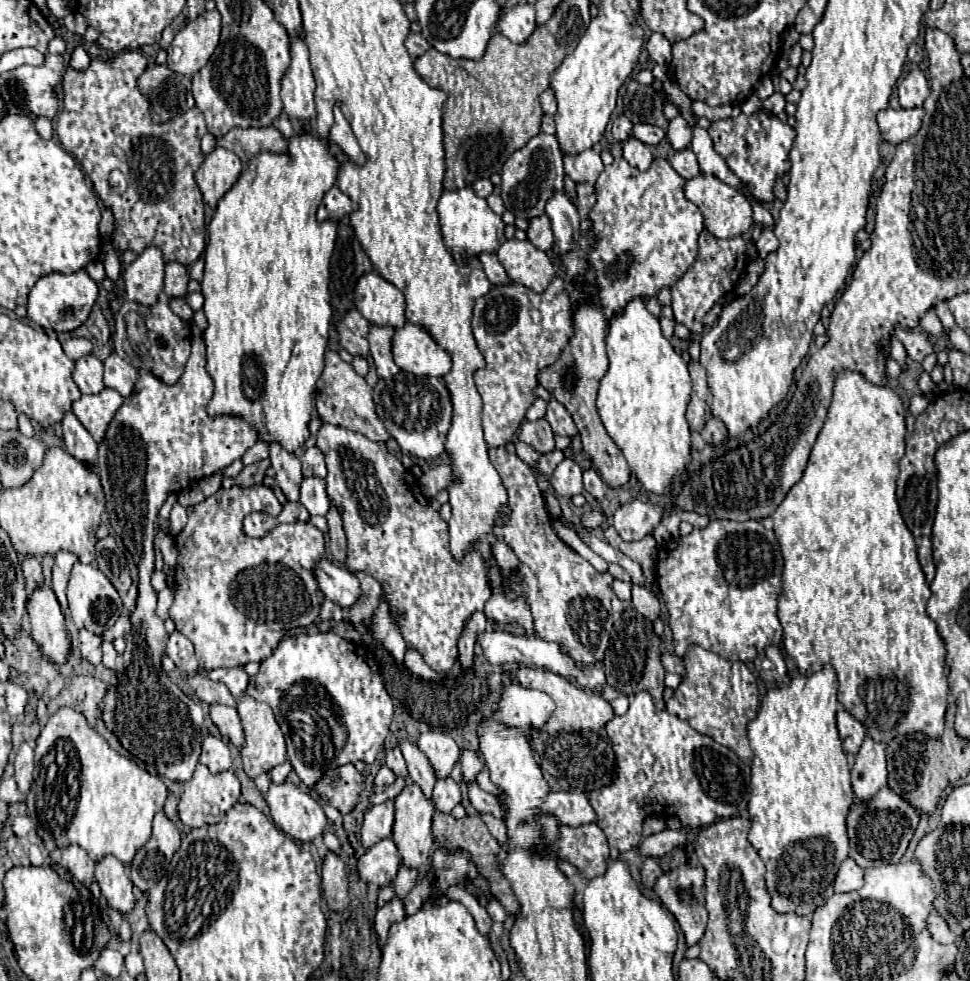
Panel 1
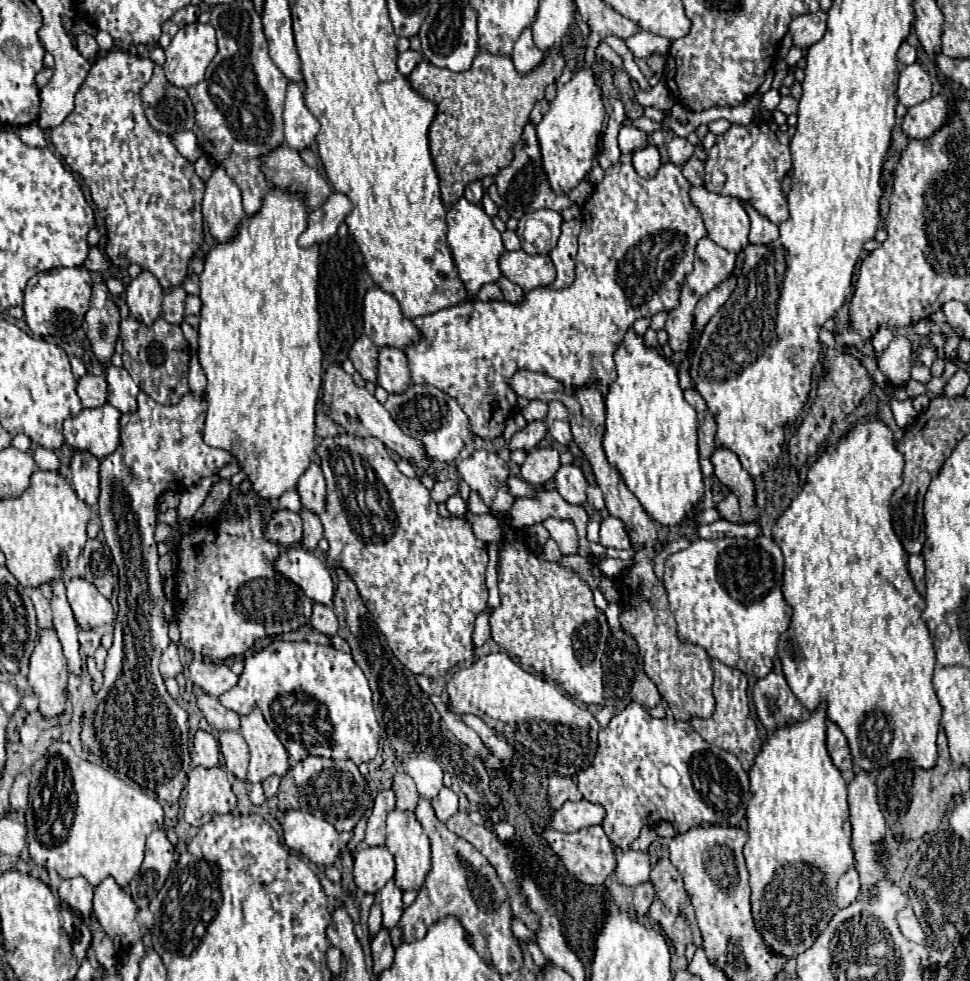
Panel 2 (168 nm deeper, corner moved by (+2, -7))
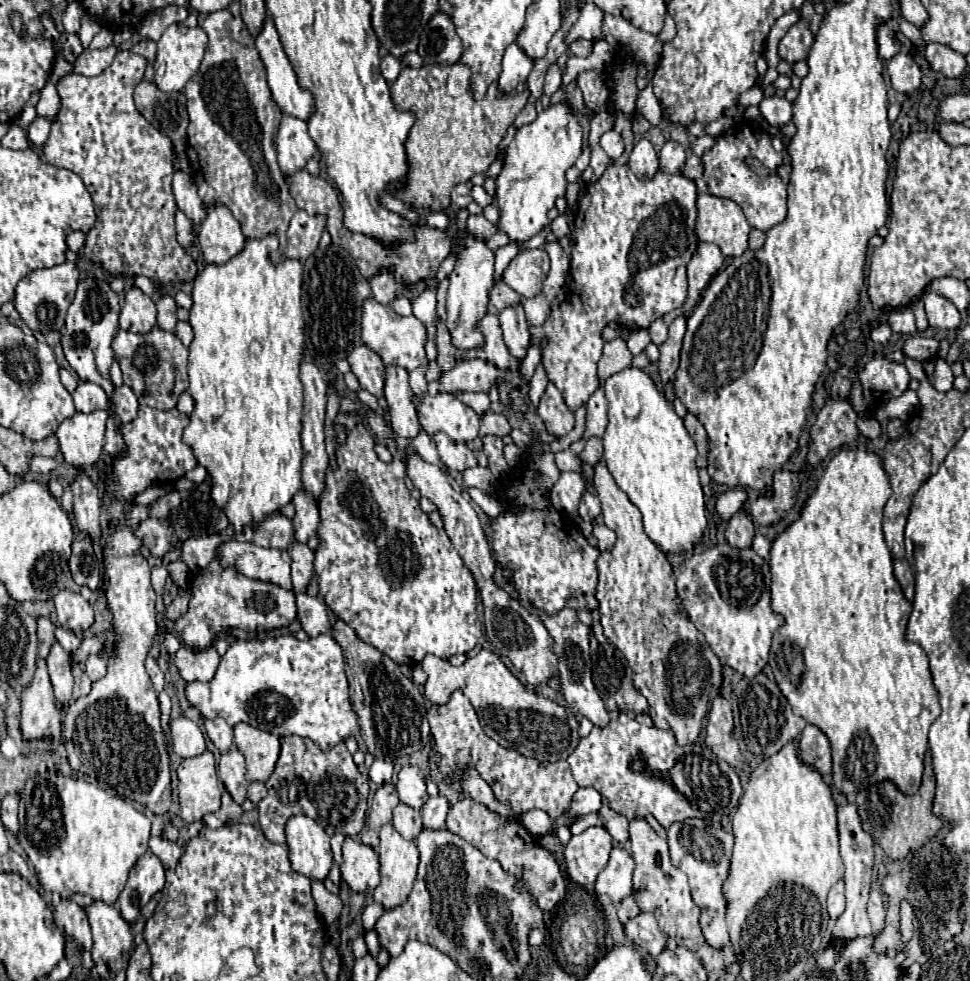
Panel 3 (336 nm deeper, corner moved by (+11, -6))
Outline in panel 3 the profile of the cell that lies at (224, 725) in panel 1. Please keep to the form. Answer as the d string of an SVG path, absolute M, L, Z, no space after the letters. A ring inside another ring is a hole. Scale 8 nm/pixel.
M232 748L230 752L220 756L218 774L232 800L236 804L242 804L246 800L250 782L244 778L244 756L238 752L238 748Z

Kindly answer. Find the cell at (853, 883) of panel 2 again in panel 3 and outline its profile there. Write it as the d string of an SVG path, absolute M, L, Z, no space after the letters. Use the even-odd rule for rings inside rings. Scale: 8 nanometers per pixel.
M840 880L830 888L828 894L828 914L830 914L830 924L844 912L844 882Z

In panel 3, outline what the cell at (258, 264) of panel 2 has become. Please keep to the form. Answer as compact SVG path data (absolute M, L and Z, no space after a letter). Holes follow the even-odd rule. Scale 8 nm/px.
M266 236L264 240L248 240L244 250L234 256L228 264L222 266L204 266L204 270L198 272L194 280L194 290L192 290L192 310L190 310L190 324L194 328L194 340L190 344L190 358L188 358L188 380L190 380L190 396L194 398L194 410L190 414L190 424L184 430L182 442L194 452L194 458L198 460L200 466L208 470L210 476L210 498L218 508L222 508L230 520L230 526L234 528L236 534L240 534L246 526L260 526L266 516L272 516L280 512L300 490L302 480L300 480L300 466L302 466L302 442L300 442L300 432L302 432L302 382L300 382L300 358L304 352L304 318L302 318L302 308L300 308L300 288L302 288L302 264L298 260L288 260L280 264L272 264L268 260L268 254L278 248L278 238Z

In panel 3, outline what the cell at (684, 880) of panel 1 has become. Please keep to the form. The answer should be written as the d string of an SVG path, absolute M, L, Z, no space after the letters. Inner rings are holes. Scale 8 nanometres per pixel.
M638 914L624 926L624 934L650 956L658 956L666 948L666 934L658 928L652 914Z

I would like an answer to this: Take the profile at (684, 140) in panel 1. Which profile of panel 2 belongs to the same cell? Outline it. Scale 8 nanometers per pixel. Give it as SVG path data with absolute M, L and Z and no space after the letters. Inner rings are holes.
M673 137L667 143L667 153L669 153L669 159L675 165L681 165L681 163L685 163L693 155L693 145L687 139L683 139L683 137Z

